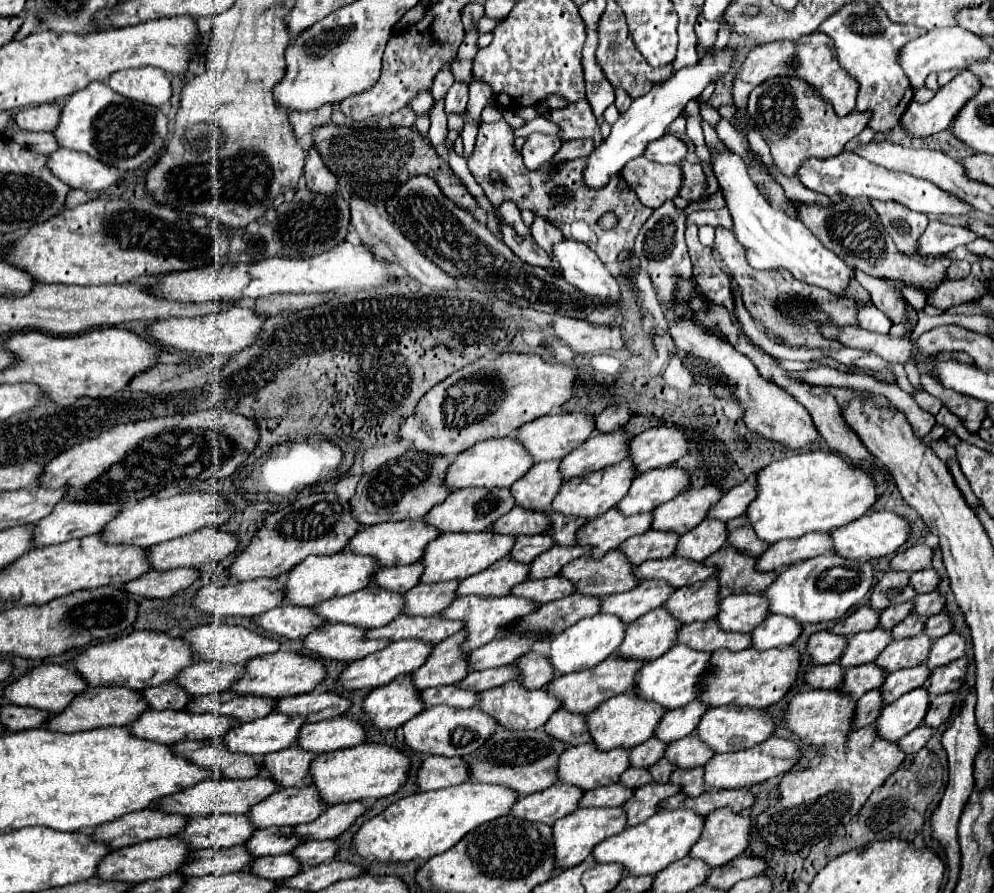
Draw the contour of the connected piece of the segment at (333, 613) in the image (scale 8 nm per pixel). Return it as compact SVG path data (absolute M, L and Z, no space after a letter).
M369 585L351 595L327 599L313 609L329 623L349 623L371 629L397 619L405 609L405 597L401 593Z

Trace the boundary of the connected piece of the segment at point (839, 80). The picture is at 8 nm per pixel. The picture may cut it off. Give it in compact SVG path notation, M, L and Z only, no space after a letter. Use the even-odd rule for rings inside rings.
M811 33L811 35L803 35L797 41L773 41L773 43L767 43L767 45L759 45L759 47L753 47L747 53L739 73L733 79L733 103L737 107L733 125L735 125L737 131L745 129L747 95L757 85L765 83L765 79L773 79L773 77L805 79L825 101L831 103L831 107L841 117L849 115L855 109L855 97L857 97L857 87L859 85L837 63L831 39L827 35L823 35L823 33Z

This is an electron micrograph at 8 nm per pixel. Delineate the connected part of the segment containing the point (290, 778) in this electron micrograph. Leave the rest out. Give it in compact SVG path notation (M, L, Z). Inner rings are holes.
M301 747L281 749L273 755L263 757L263 767L267 767L267 775L279 783L279 787L305 787L313 783L309 773L309 765L317 753L309 753Z

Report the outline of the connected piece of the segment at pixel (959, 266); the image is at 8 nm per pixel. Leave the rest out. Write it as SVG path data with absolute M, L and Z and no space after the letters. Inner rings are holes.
M966 260L952 262L947 271L947 277L951 280L959 280L967 277L971 270L971 264Z

